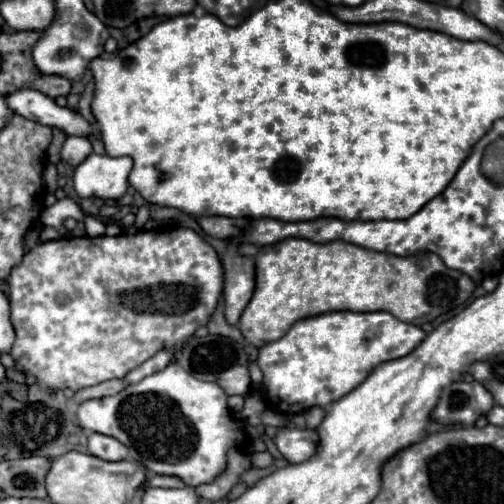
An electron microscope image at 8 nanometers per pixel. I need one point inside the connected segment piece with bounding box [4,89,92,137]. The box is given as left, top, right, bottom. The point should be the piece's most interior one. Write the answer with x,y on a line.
29,103

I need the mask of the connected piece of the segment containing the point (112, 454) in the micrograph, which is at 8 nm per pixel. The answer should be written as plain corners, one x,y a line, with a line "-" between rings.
90,433
88,453
100,459
106,459
106,461
122,461
128,457
128,449
118,439
112,439
100,433

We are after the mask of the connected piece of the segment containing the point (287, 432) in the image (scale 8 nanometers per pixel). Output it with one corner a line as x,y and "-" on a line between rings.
284,427
274,437
276,447
288,459
288,463
304,463
316,453
318,435
314,429
298,429
298,427

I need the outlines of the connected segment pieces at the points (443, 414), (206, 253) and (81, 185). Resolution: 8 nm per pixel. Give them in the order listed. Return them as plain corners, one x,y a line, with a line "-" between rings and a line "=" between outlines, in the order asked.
454,381
442,391
430,419
442,425
474,425
492,407
492,393
484,385
476,381
=
162,227
160,229
142,229
134,235
122,233
116,237
64,237
64,239
56,239
56,241
46,241
36,245
18,267
12,269
12,275
8,279
10,285
10,307
12,307
12,325
16,329
16,341
14,347
10,351
10,355
16,359
18,367
22,371
28,371
30,375
34,375
42,387
48,389
66,389
70,387
72,391
78,391
82,387
90,387
108,379
120,379
124,377
130,369
134,369
136,365
144,363
146,359
150,359
152,355
156,355
162,349
170,349
170,351
180,351
184,347
186,341
190,341
196,333
198,327
206,325
210,321
210,317
214,315
218,301
222,297
224,291
224,269
222,263
218,259
218,253
214,251
214,247
210,243
206,243
194,229
188,227
=
90,153
74,169
74,189
80,197
118,199
128,189
128,175
132,171
130,157
110,157

